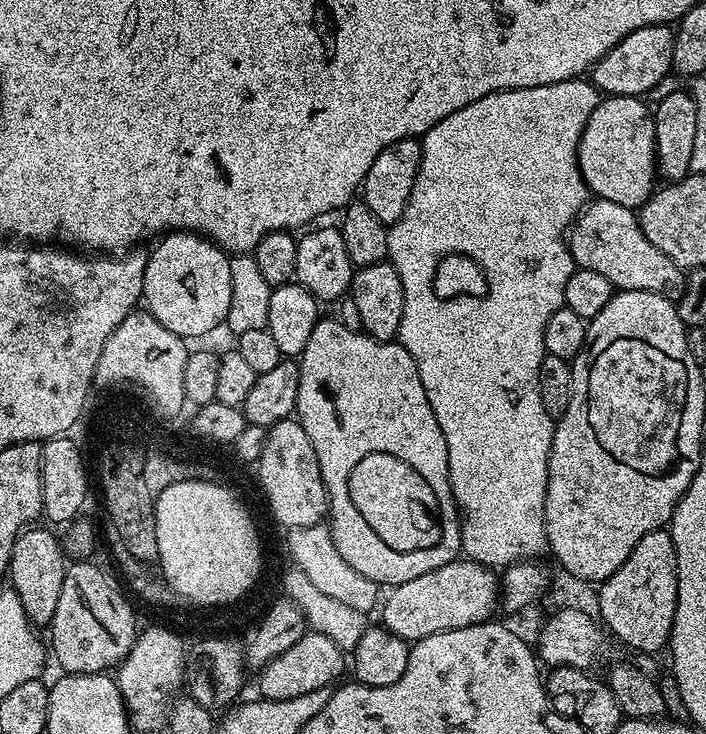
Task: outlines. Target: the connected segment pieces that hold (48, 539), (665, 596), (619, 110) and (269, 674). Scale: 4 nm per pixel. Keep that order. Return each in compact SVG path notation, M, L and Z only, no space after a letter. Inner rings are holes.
M29 526L20 533L14 544L6 576L12 579L10 587L18 594L29 622L33 626L48 626L54 618L54 610L58 610L58 597L62 595L66 556L61 537L55 536L51 527L40 527Z
M671 531L651 532L630 550L630 558L599 585L603 627L640 654L656 654L667 645L676 609L676 551Z
M605 95L584 127L580 135L580 173L588 184L589 193L593 197L618 202L633 210L639 209L654 191L652 183L658 180L656 166L656 139L654 138L654 116L644 105L645 101L638 96L609 96Z
M308 630L302 638L298 638L298 642L294 642L294 646L290 646L290 650L278 654L278 658L259 669L259 695L266 700L298 698L300 694L310 694L312 690L335 685L341 679L339 676L343 668L346 668L346 656L342 649L326 634Z

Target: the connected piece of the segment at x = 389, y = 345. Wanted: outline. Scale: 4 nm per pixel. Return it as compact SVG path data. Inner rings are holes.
M321 318L306 342L306 350L298 358L298 398L296 399L295 419L299 420L302 430L314 446L316 468L320 472L320 482L326 497L326 527L332 533L332 541L346 566L362 578L370 578L378 586L395 586L414 579L416 572L428 564L416 564L420 568L400 568L404 558L390 558L390 564L374 564L370 531L366 538L366 527L362 536L352 536L352 528L338 520L338 500L348 508L351 502L347 480L354 466L371 452L404 457L410 467L420 472L425 480L440 480L440 496L436 499L438 510L446 510L446 528L450 532L450 514L454 514L454 524L462 523L461 513L457 510L452 496L452 483L448 480L448 451L442 426L434 418L430 398L422 386L418 366L410 358L407 350L398 342L375 340L363 331L346 330L339 318Z

